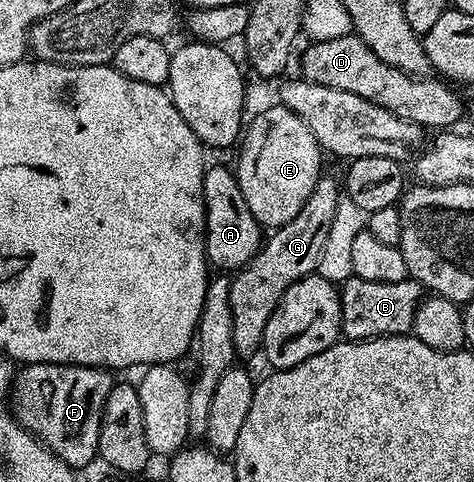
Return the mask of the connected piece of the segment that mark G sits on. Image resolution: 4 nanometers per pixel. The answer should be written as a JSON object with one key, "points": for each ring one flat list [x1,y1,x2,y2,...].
{"points":[[329,175,318,178,308,203,300,207,292,223,284,223,263,240,258,254,233,274,230,282,232,309,232,343,239,358,257,354,262,347,264,327,272,319,272,311,284,299,284,291,301,277,311,276,320,263,320,255,326,250,326,240,332,231,332,223,340,212,340,181]]}

